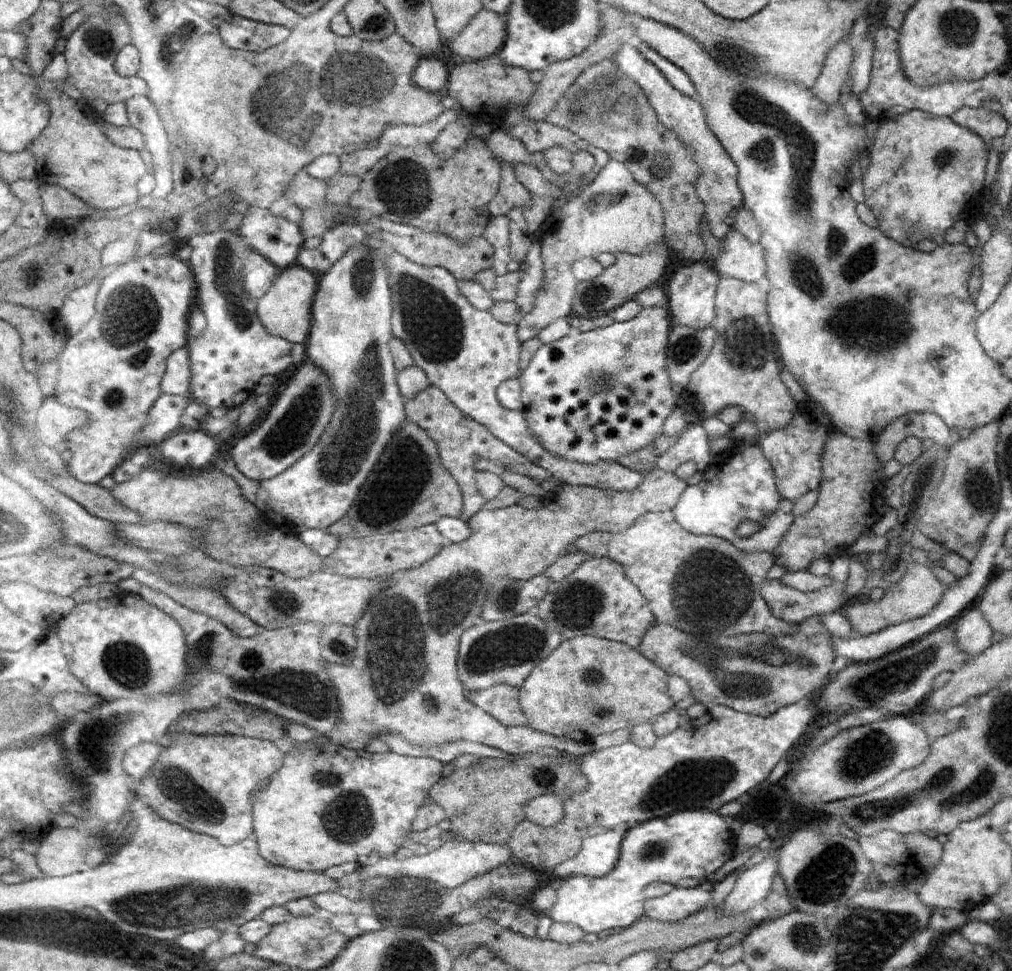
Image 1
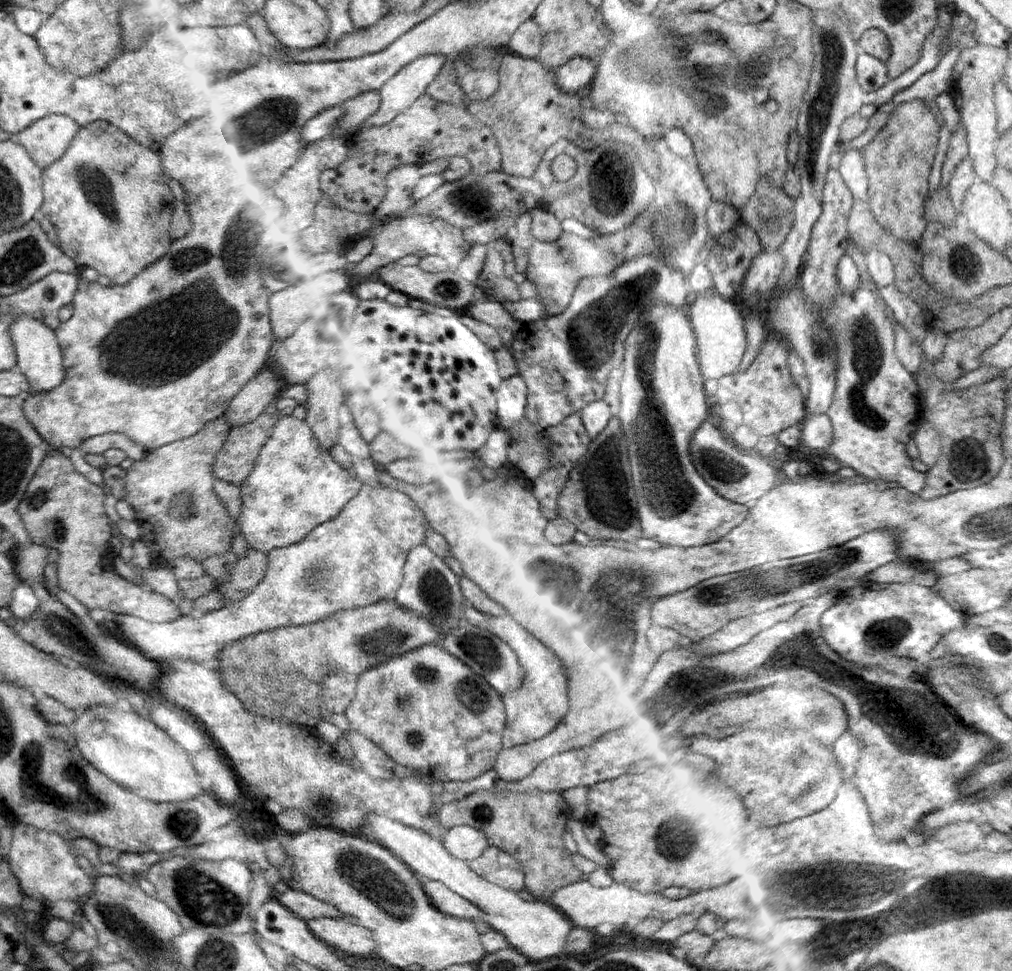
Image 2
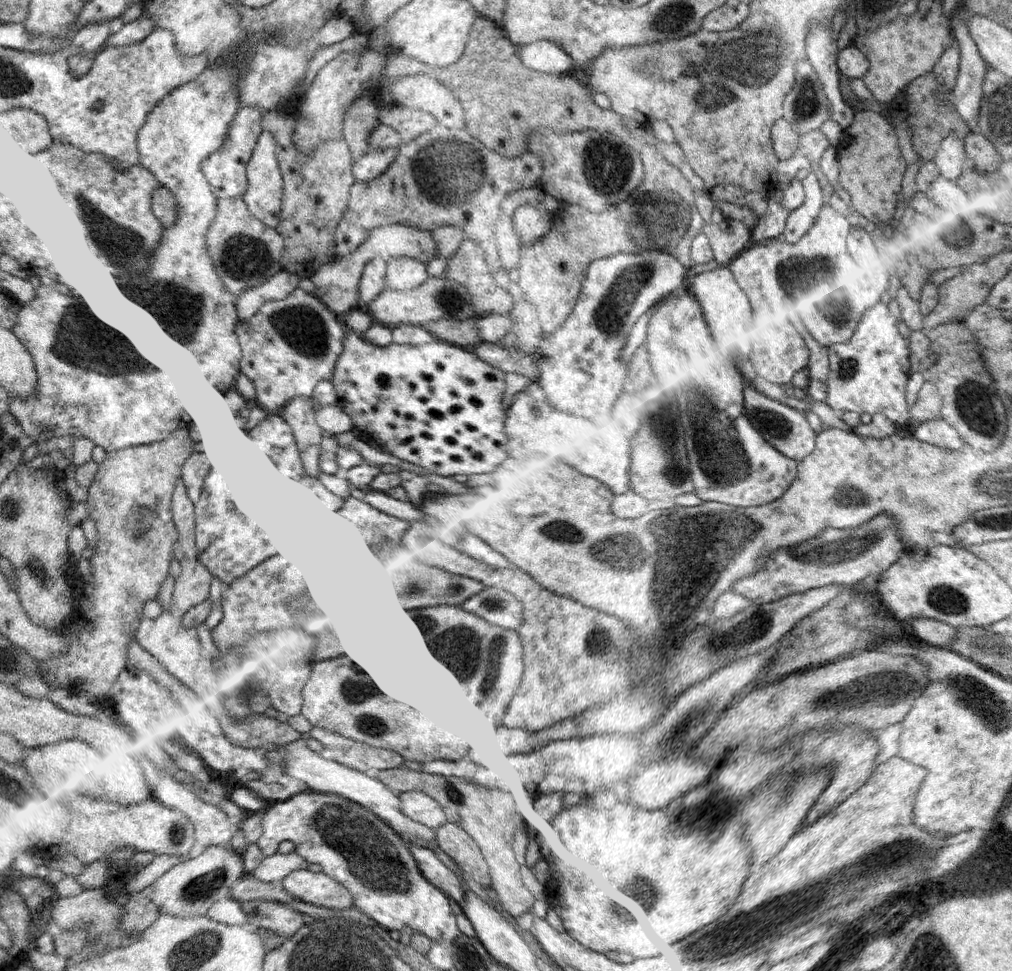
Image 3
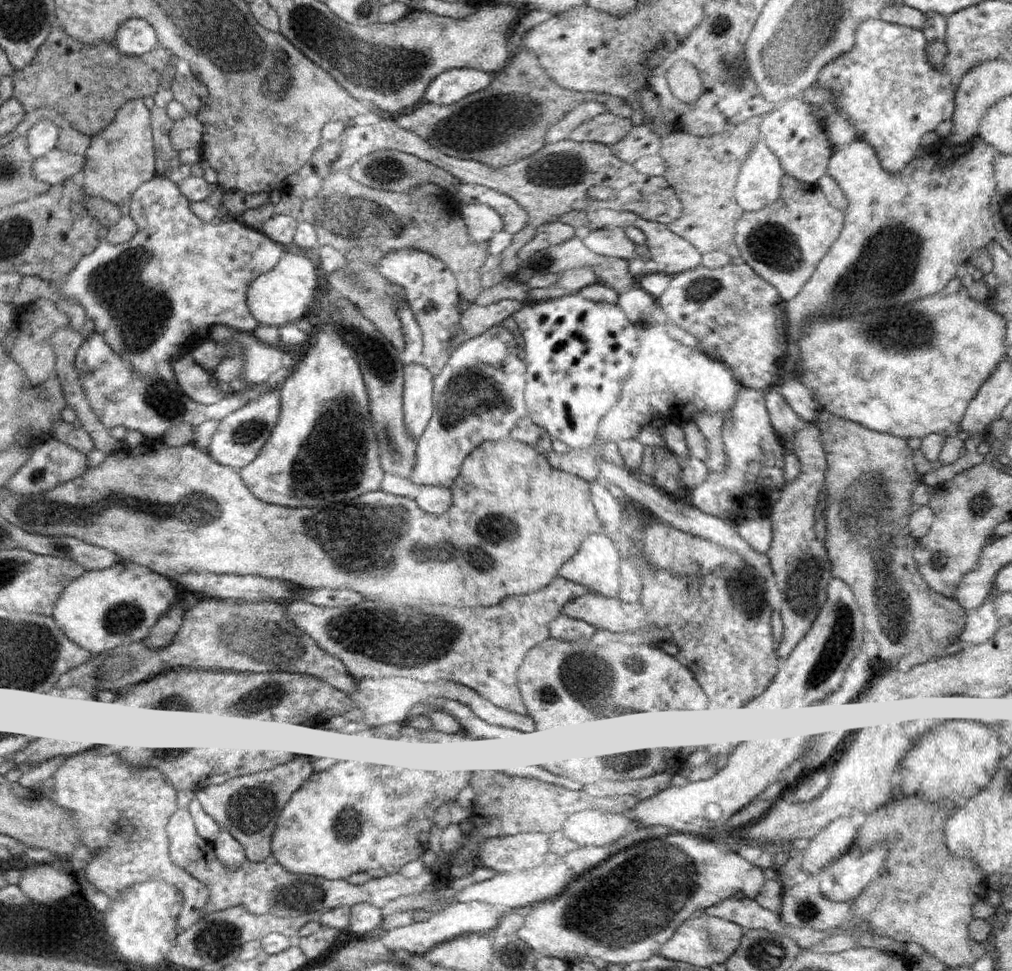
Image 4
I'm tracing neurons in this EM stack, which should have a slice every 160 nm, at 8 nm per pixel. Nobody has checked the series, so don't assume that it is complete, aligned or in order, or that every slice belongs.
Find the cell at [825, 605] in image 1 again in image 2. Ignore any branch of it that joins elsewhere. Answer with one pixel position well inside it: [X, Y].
[250, 571]

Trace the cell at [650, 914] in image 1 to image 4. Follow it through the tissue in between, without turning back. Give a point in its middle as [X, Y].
[701, 942]

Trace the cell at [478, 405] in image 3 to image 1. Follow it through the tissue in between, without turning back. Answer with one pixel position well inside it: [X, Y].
[593, 396]

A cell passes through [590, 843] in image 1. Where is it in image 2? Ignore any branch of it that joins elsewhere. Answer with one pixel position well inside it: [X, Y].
[450, 904]

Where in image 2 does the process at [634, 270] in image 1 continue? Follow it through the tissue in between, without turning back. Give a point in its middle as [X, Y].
[450, 291]

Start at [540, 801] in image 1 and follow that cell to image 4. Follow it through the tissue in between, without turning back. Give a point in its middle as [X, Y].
[591, 829]

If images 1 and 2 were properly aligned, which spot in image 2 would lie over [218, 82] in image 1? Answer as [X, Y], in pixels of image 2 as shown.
[789, 57]

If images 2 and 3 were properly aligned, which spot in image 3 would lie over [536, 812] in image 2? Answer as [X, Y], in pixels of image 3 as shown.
[506, 812]

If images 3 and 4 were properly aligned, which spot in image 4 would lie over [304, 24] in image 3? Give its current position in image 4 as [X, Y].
[709, 26]

